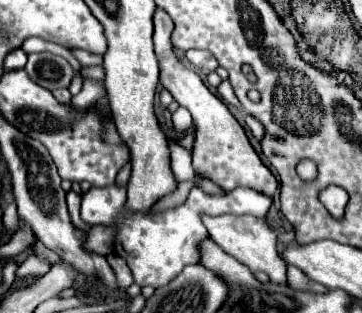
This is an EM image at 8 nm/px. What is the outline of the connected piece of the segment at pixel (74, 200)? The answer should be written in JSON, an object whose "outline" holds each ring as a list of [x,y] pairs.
{"outline":[[[68,191],[66,201],[68,201],[68,211],[70,211],[70,217],[72,217],[72,223],[78,229],[82,229],[84,233],[88,233],[92,229],[92,225],[82,225],[82,219],[80,219],[80,195],[76,191]]]}

